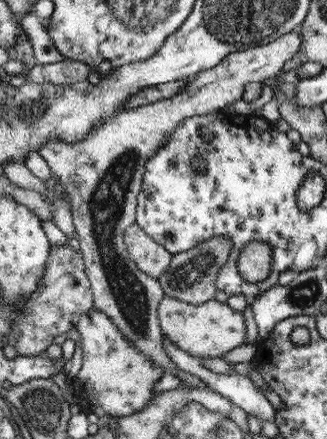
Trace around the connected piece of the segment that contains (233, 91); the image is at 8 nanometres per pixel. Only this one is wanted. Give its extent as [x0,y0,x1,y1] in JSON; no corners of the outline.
[38,28,302,389]

